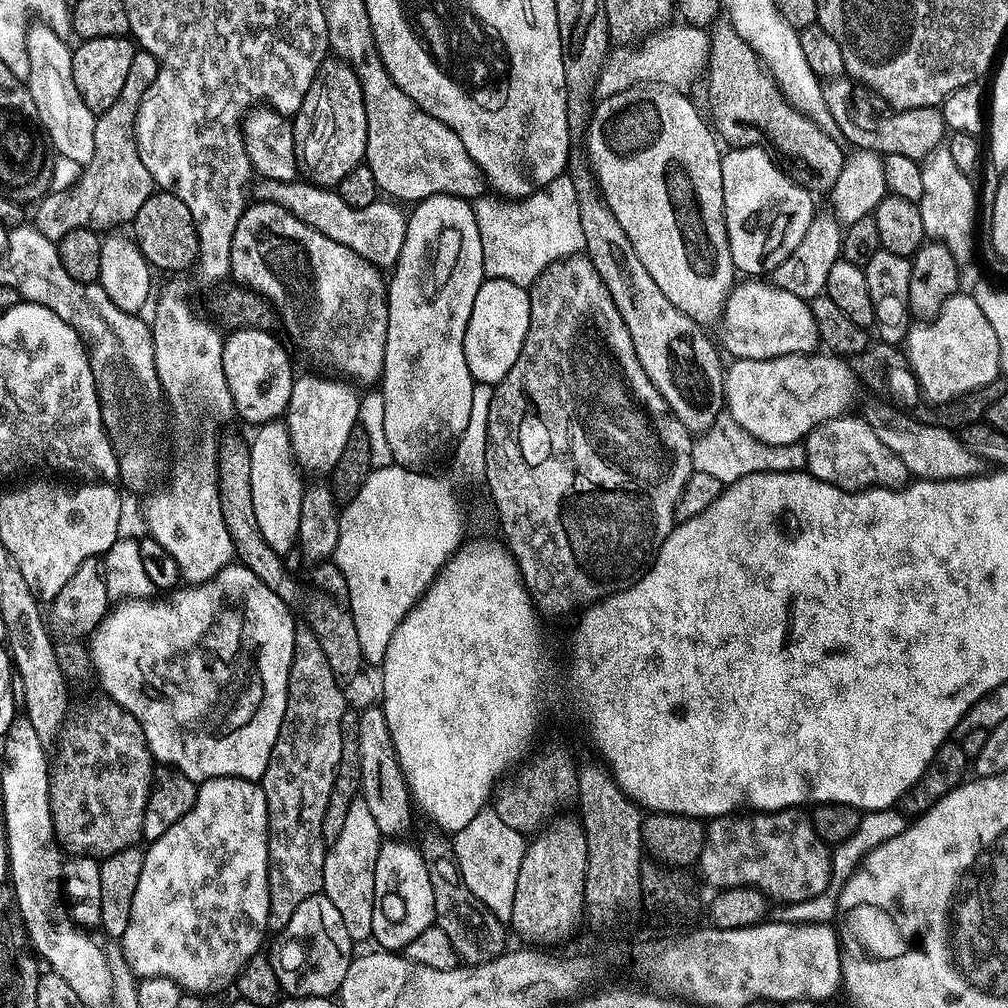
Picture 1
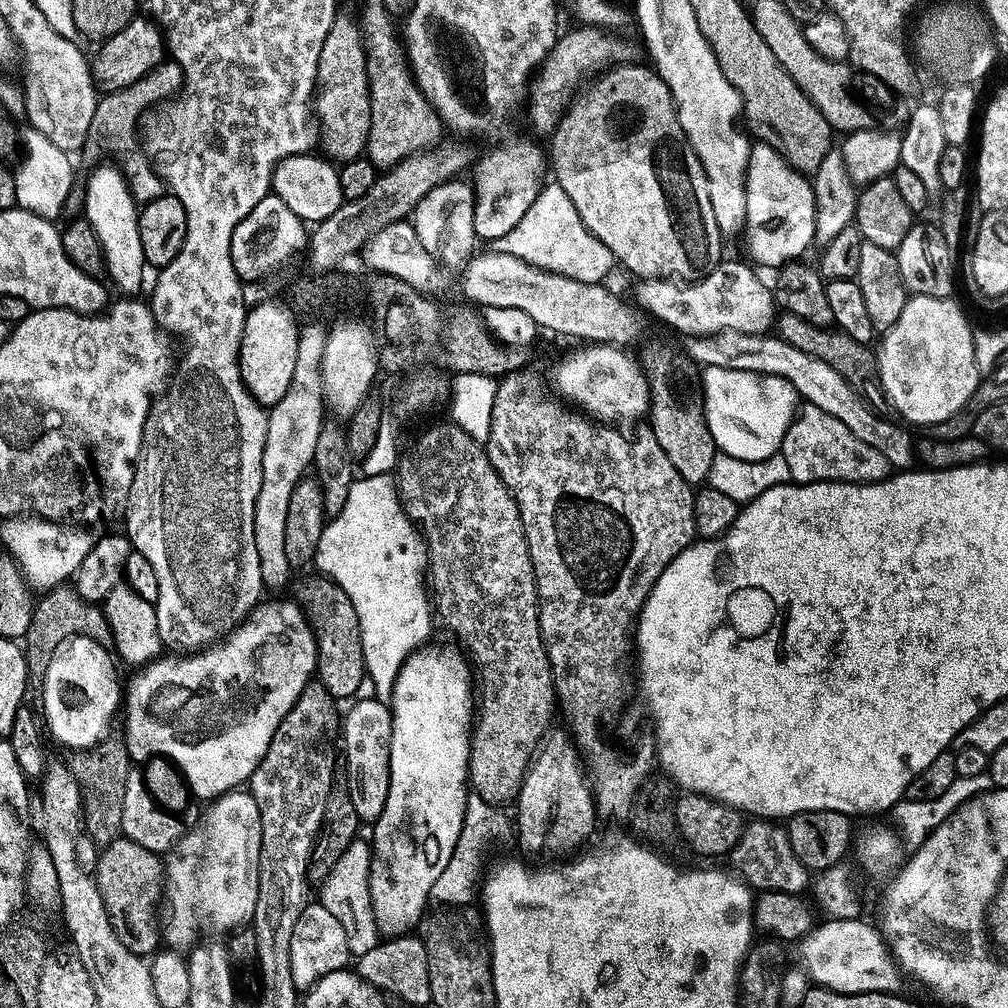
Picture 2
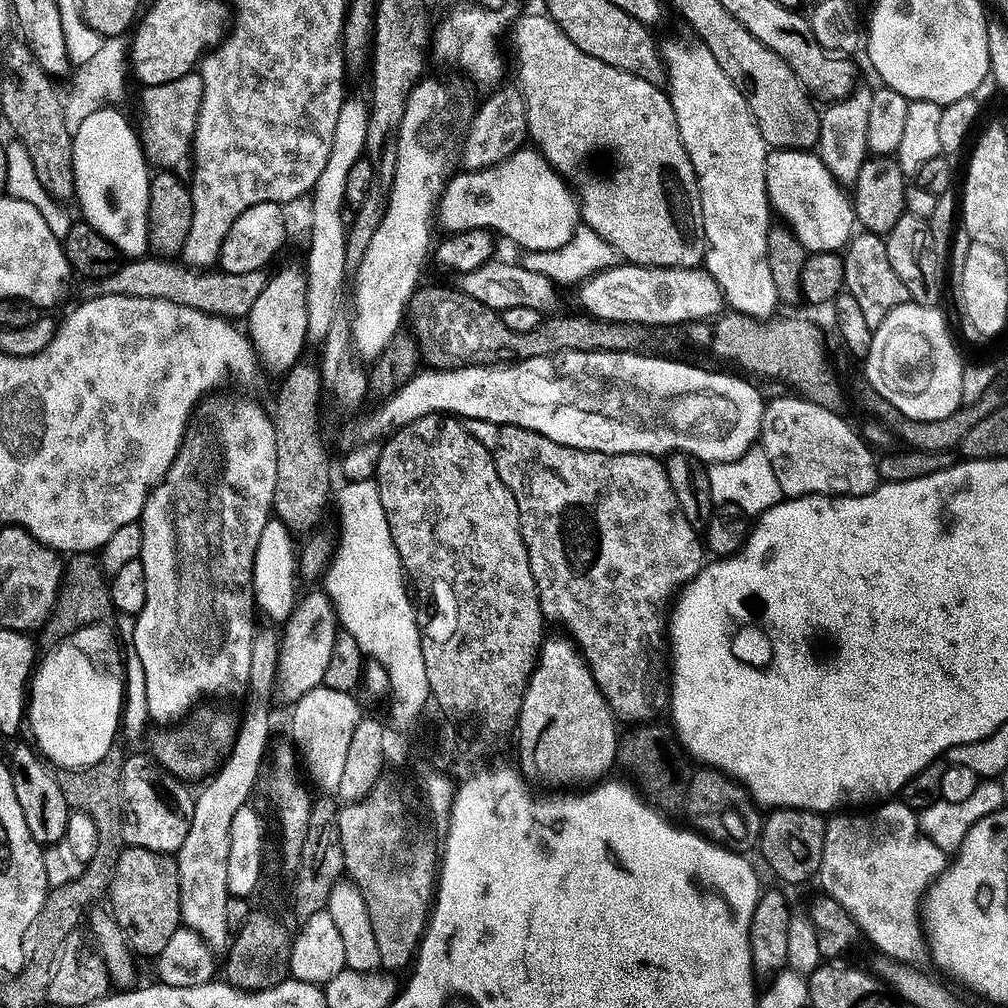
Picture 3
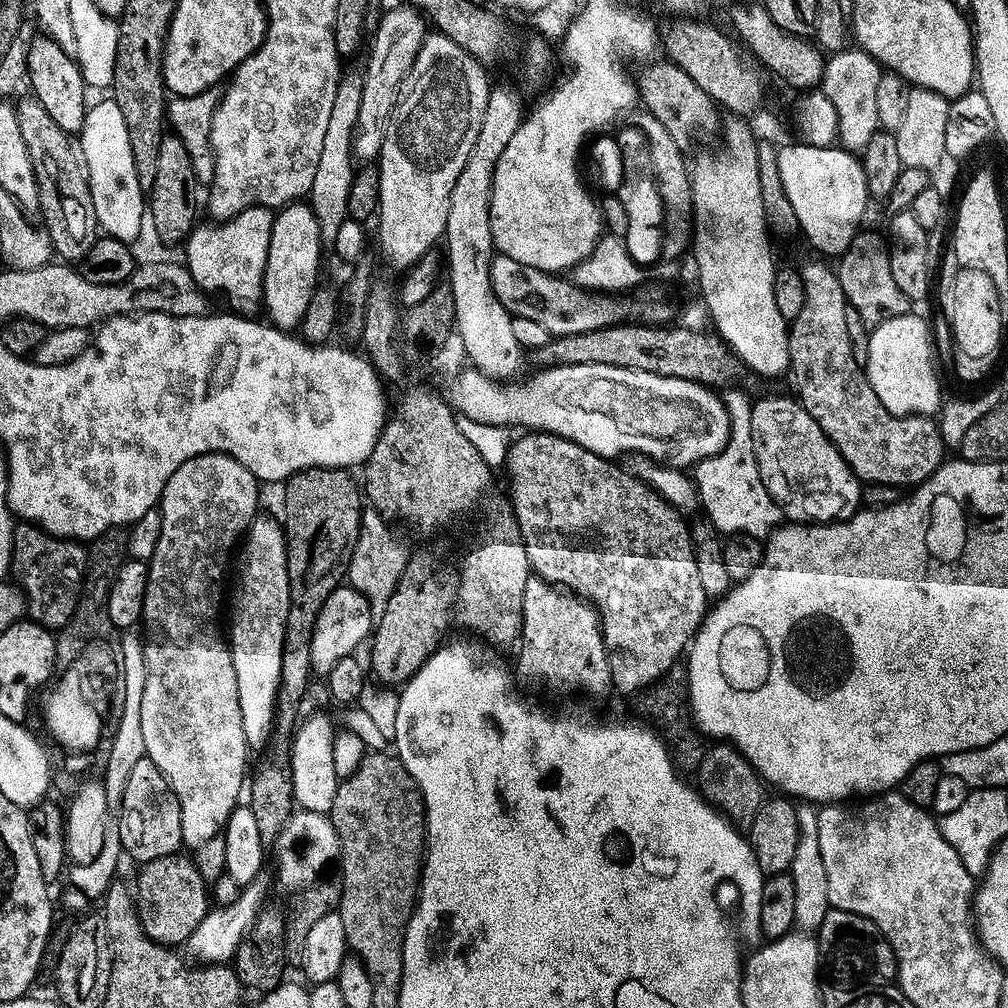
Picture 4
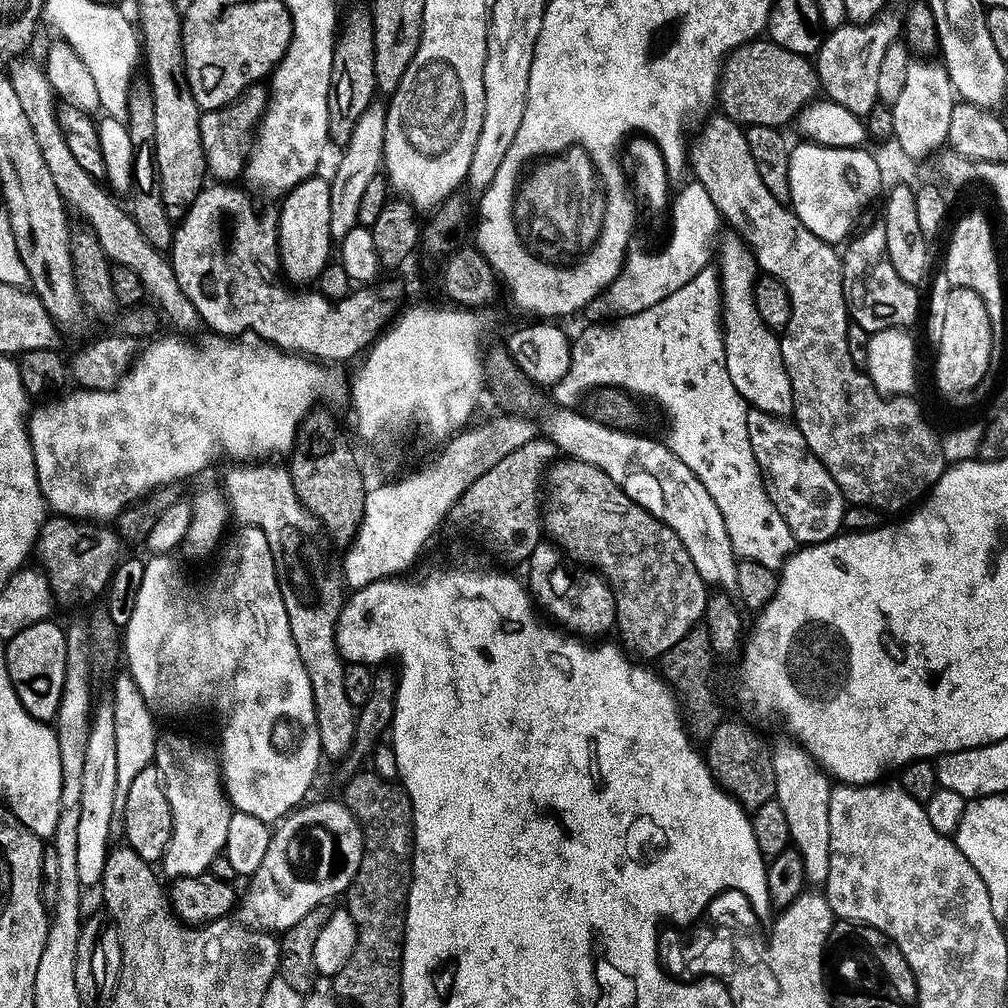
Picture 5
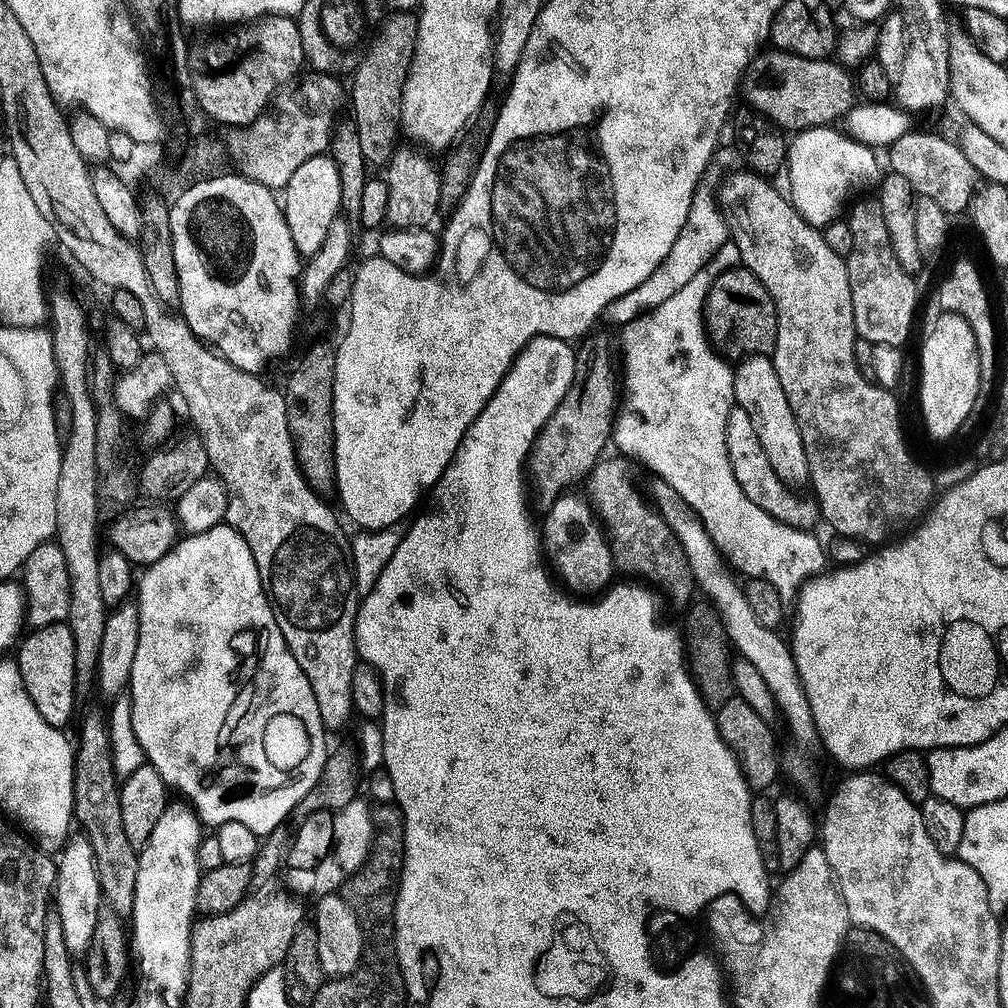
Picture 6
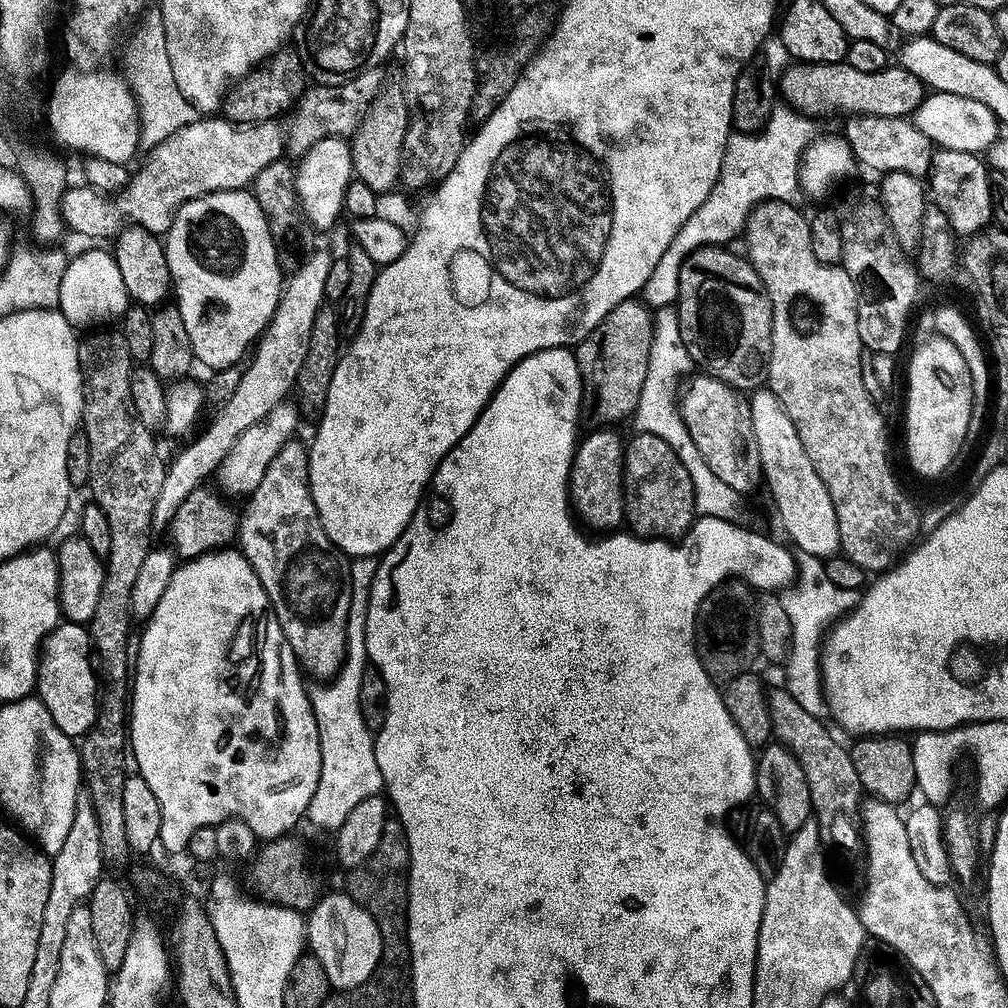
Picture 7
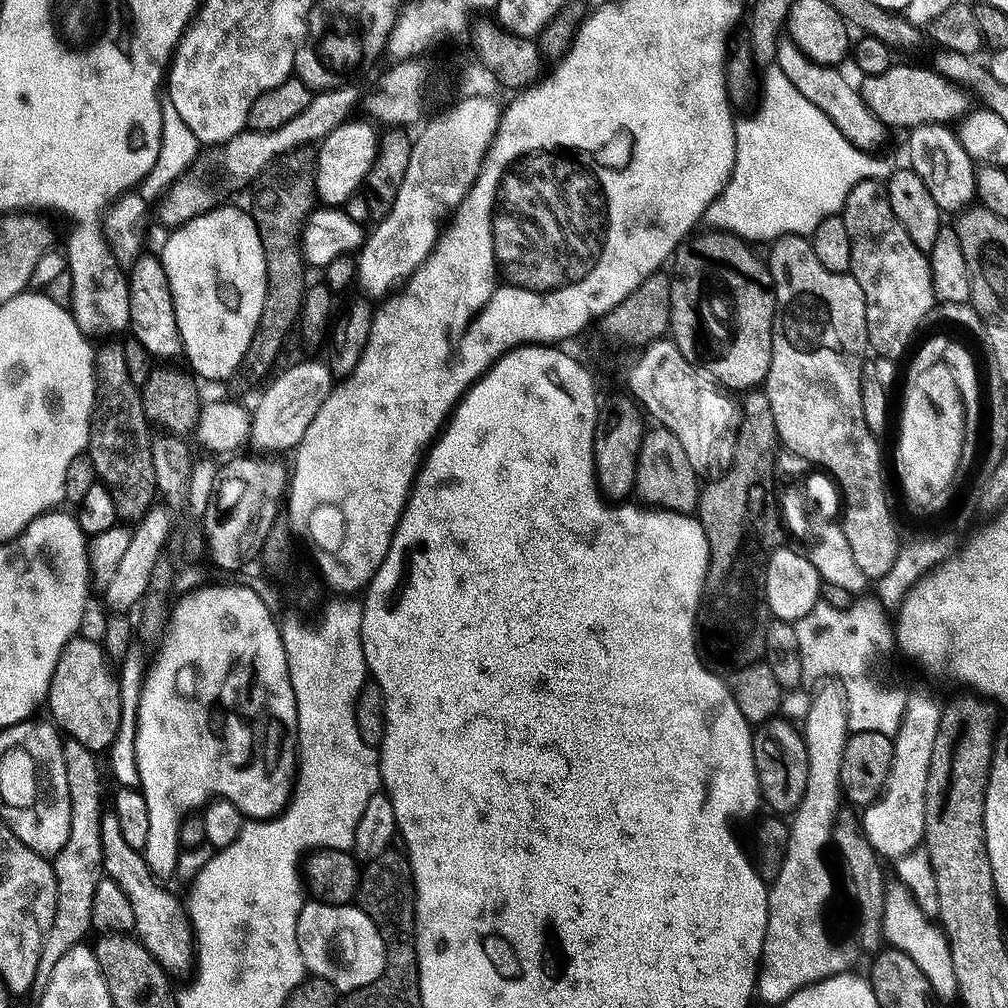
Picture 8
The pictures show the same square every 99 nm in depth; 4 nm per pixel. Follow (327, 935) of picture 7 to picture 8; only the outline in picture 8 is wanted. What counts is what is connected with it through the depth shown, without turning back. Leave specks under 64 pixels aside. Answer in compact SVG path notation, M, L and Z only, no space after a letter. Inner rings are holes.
M321 902L305 903L300 909L298 918L298 950L302 950L302 962L305 969L315 979L330 982L337 993L357 992L360 988L370 986L382 978L388 965L388 951L382 942L378 926L359 906L334 905Z

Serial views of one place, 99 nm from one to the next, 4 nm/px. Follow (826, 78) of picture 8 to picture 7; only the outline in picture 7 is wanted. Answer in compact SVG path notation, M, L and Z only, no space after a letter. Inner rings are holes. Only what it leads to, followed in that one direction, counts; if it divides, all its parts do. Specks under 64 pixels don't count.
M876 116L851 117L845 121L844 138L851 146L857 163L880 176L904 172L925 179L932 172L934 146L909 119L882 119Z

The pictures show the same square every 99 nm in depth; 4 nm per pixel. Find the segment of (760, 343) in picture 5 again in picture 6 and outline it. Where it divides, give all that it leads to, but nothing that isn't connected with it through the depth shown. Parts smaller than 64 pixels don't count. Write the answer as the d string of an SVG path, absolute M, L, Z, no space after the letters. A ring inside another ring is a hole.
M753 356L745 359L735 373L736 404L750 414L775 472L791 487L798 488L802 483L805 485L810 478L809 459L806 458L805 443L802 442L797 418L782 388L775 361L767 356Z

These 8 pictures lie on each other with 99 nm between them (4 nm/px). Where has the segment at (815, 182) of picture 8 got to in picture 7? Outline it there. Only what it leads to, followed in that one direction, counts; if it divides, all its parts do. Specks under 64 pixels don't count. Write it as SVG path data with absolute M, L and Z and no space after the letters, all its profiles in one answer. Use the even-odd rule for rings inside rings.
M780 106L763 132L754 136L733 134L728 137L722 174L710 198L698 206L690 222L682 226L678 238L670 242L670 250L662 254L662 262L658 262L650 282L644 287L643 303L653 310L673 307L679 301L682 274L693 254L703 248L722 248L732 240L741 239L748 227L748 219L761 204L769 200L792 202L797 199L796 195L801 195L800 166L804 163L804 153L817 135L812 124L815 123L809 117Z

